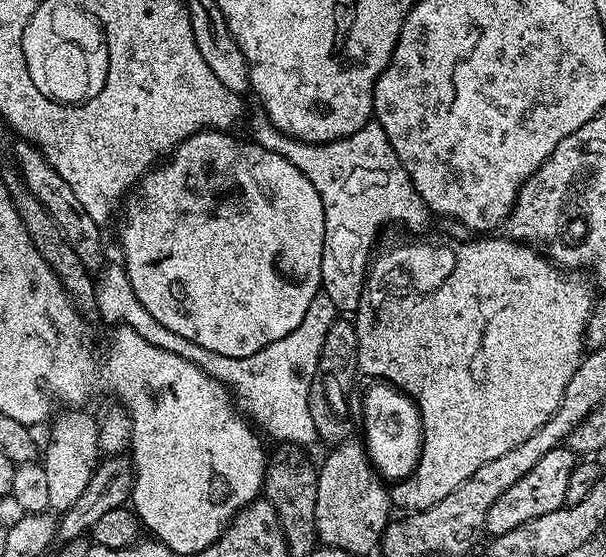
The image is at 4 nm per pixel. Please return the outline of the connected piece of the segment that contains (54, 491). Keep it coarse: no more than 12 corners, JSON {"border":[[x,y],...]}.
{"border":[[96,418],[52,420],[49,511],[71,509],[101,459]]}

